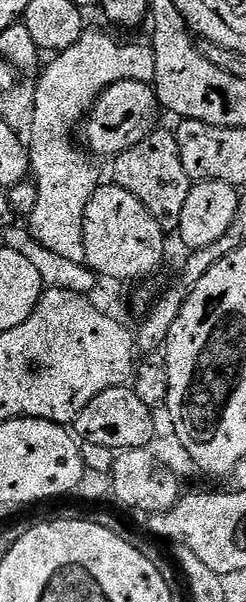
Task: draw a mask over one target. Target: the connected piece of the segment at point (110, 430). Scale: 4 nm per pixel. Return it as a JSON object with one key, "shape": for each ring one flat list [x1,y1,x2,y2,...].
{"shape":[[110,387,110,391,94,395,94,399,82,407,74,422,74,433,85,446,97,445,100,449,112,449,111,451,142,449,153,444,151,441,156,433,156,421,152,415,154,409,142,403,132,387]]}

